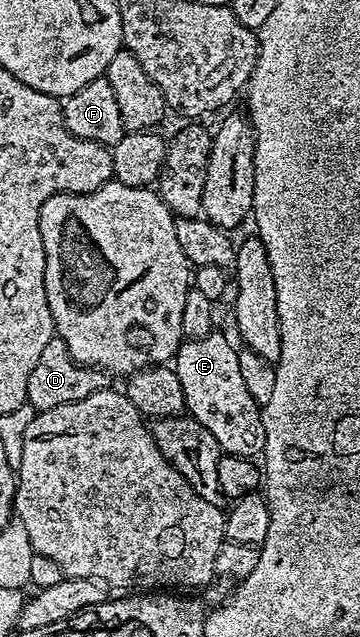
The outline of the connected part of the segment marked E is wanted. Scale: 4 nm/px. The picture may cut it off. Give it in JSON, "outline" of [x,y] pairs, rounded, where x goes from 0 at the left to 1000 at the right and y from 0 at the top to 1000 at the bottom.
{"outline":[[[586,523],[553,532],[517,532],[494,543],[494,554],[478,565],[478,575],[489,592],[500,592],[500,611],[511,611],[517,645],[528,656],[556,661],[556,667],[567,667],[567,673],[578,673],[578,680],[600,686],[611,705],[625,713],[706,721],[725,716],[733,705],[733,661],[725,637],[703,628],[686,606],[678,604],[661,553],[664,546],[647,545],[622,527]]]}

